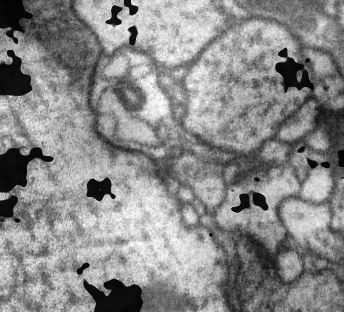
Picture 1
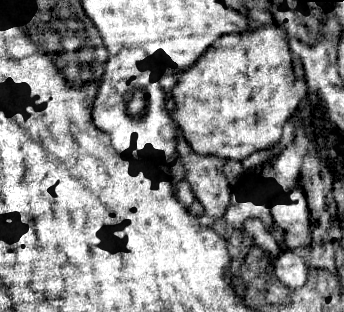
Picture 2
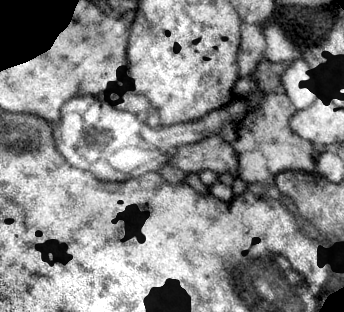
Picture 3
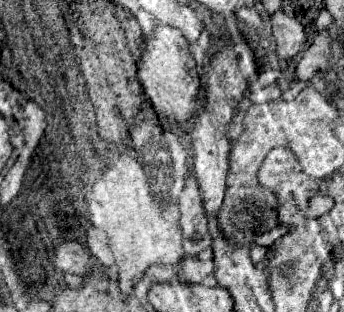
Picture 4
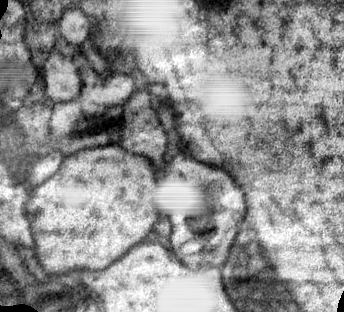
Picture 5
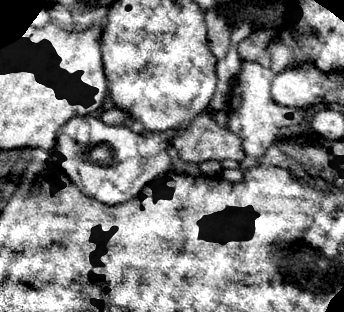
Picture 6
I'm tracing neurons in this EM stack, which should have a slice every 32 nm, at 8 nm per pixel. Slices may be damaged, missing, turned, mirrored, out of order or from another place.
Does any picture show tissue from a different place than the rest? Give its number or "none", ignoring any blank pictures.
4

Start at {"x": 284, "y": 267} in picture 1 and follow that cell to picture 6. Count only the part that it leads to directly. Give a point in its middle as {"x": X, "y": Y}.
{"x": 329, "y": 123}

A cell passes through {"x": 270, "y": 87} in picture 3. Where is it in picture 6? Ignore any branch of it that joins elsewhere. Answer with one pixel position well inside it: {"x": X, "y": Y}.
{"x": 252, "y": 49}

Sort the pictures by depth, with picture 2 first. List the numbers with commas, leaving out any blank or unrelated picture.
2, 5, 6, 1, 3

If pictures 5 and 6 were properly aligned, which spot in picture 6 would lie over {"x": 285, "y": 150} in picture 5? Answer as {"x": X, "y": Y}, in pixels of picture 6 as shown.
{"x": 129, "y": 260}

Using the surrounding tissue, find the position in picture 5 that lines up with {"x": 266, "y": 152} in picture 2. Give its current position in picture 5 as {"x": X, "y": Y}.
{"x": 79, "y": 144}

